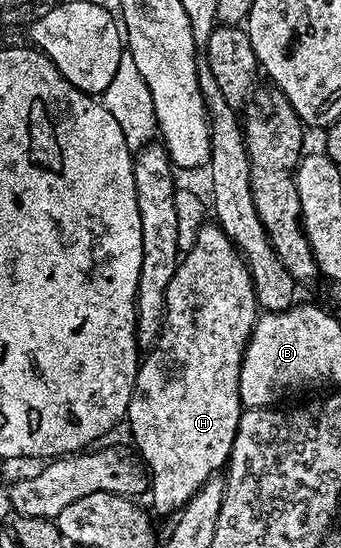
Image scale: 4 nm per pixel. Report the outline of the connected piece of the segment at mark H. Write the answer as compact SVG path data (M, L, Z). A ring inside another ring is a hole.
M205 222L194 241L193 248L183 252L182 261L177 262L176 272L170 281L170 289L166 289L166 309L164 310L164 328L160 338L156 340L154 346L147 352L140 364L140 372L136 375L136 388L132 391L130 405L126 416L126 424L132 430L131 442L138 452L145 468L150 472L150 496L152 503L161 511L168 515L179 512L206 485L206 481L213 478L217 473L225 470L228 458L232 455L234 437L238 433L238 421L242 414L242 404L240 402L240 370L244 360L244 351L248 347L248 338L252 336L252 328L256 326L258 318L258 304L252 278L248 272L248 266L244 264L244 256L237 251L236 247L226 237L226 233L215 222Z

